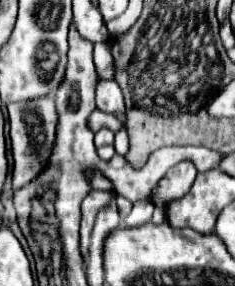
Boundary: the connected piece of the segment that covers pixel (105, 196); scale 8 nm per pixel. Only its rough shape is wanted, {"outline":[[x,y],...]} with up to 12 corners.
{"outline":[[91,190],[81,202],[81,252],[89,254],[91,230],[99,210],[113,196]]}

